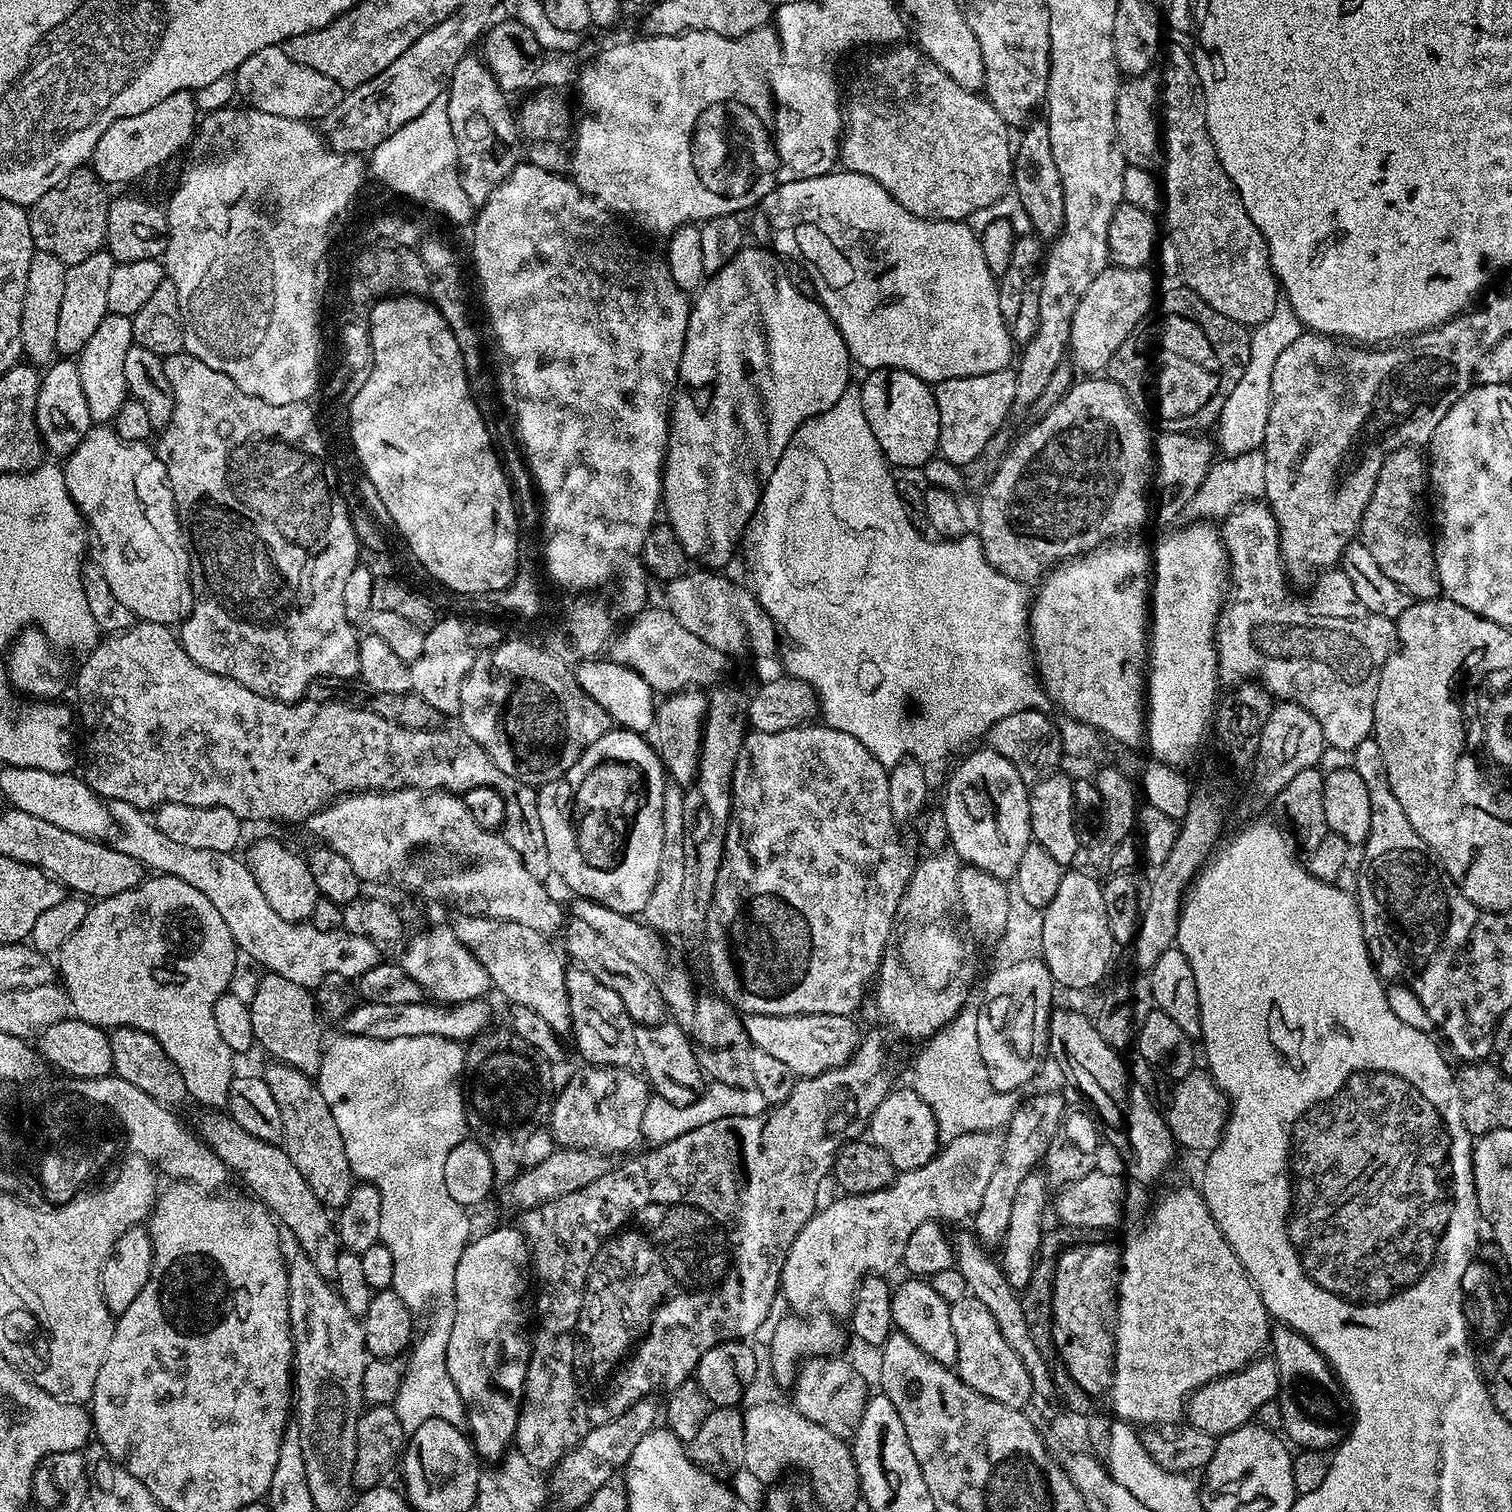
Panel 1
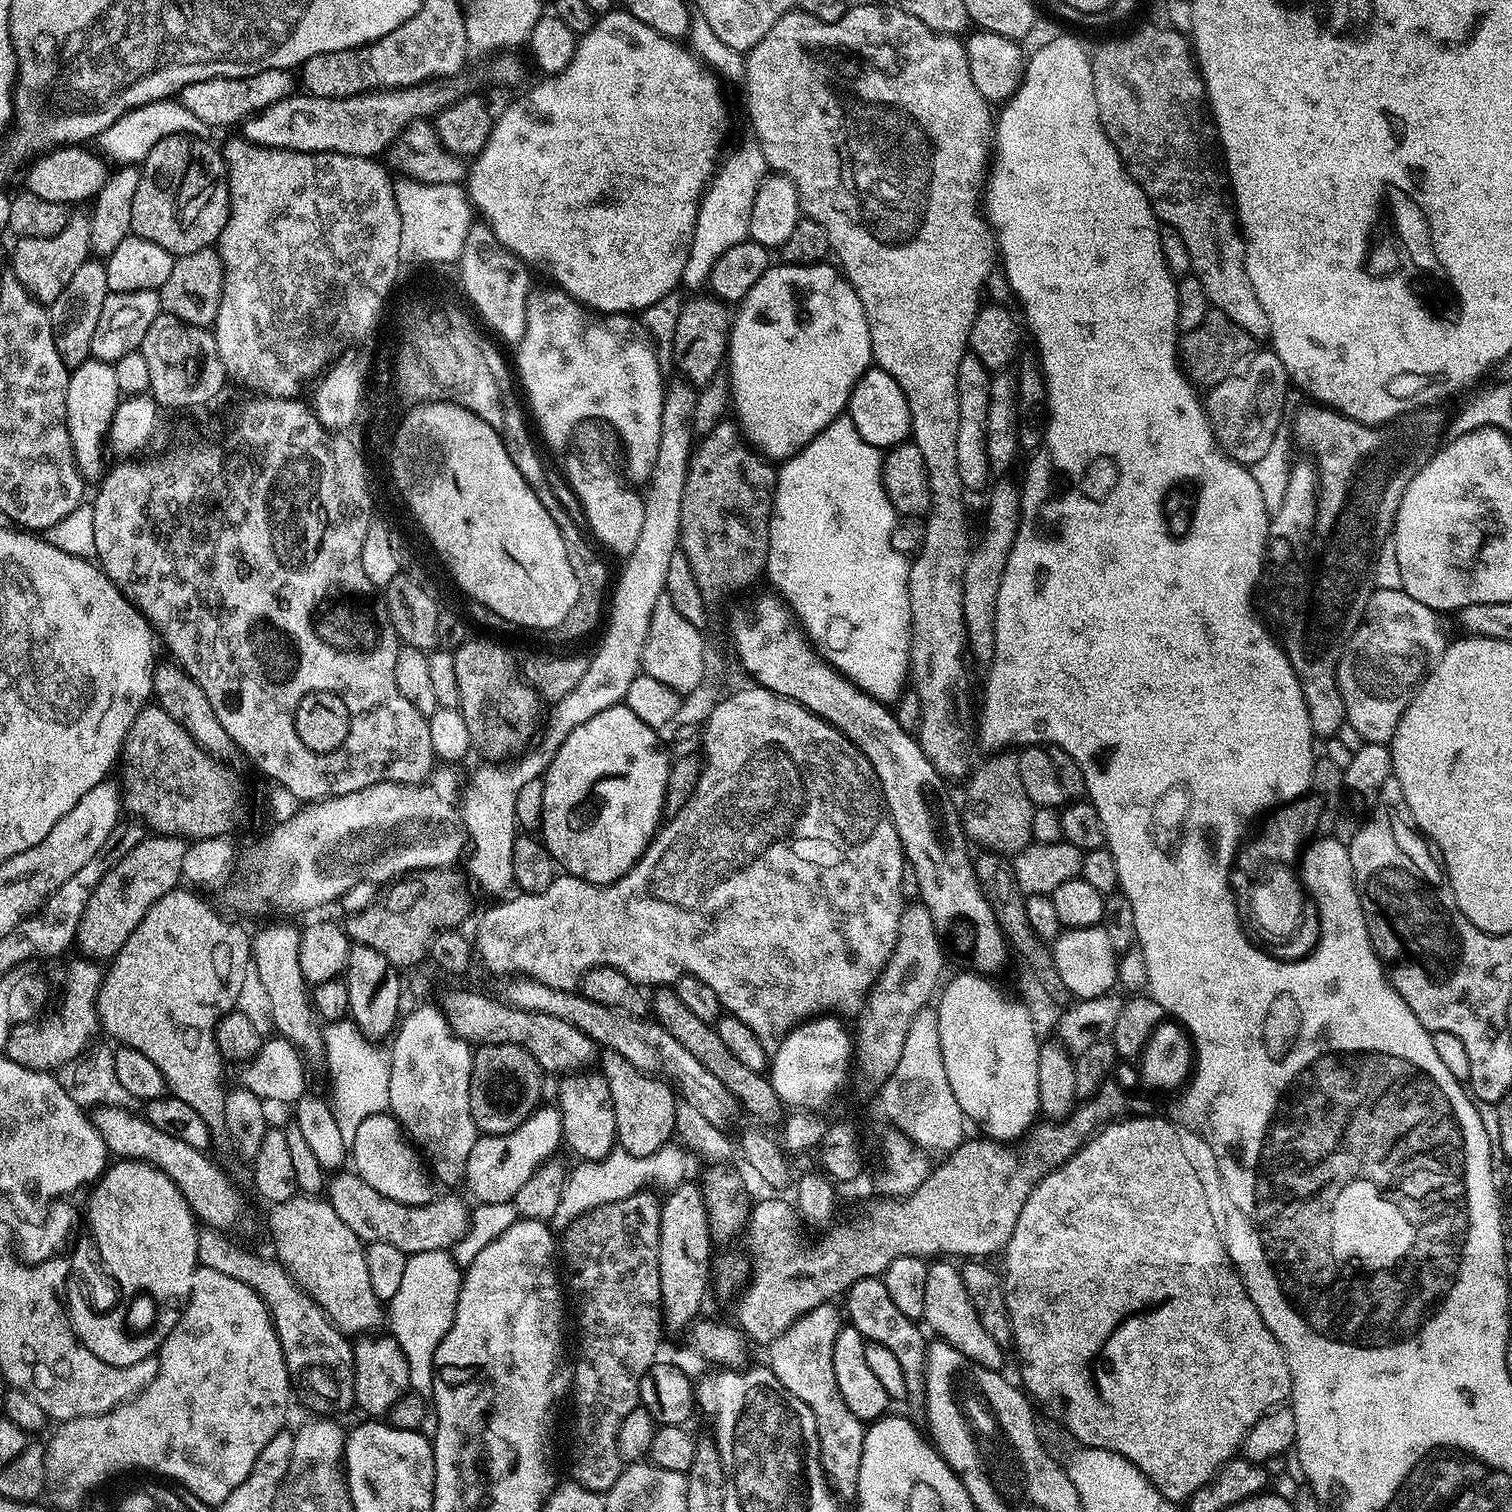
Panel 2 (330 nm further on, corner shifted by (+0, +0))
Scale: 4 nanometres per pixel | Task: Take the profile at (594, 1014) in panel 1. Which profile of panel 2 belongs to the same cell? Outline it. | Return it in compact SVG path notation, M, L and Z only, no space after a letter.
M609 1048L599 1053L598 1068L610 1086L619 1147L625 1148L632 1156L646 1156L667 1145L676 1130L674 1114L678 1096L672 1085L663 1079L638 1071L634 1065L626 1062L626 1058L622 1058L622 1054Z

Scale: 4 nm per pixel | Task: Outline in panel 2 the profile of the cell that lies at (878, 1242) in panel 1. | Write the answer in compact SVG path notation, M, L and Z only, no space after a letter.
M829 1302L810 1310L804 1316L799 1316L781 1336L767 1345L767 1367L778 1378L778 1382L787 1392L794 1394L794 1398L802 1398L806 1406L810 1406L810 1414L814 1414L816 1437L820 1447L820 1466L824 1471L824 1479L830 1485L837 1497L855 1497L858 1482L858 1466L862 1466L862 1442L866 1431L865 1421L858 1419L846 1406L842 1394L838 1390L838 1382L834 1379L834 1338L842 1327L842 1312L836 1309L835 1303Z

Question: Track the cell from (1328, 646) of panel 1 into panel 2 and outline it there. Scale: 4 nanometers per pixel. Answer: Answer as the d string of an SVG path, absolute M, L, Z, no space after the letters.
M1377 587L1372 593L1372 597L1368 600L1368 605L1364 611L1365 617L1360 621L1358 630L1354 630L1354 634L1350 638L1350 642L1343 648L1340 653L1340 661L1338 662L1338 686L1342 694L1342 702L1346 706L1346 721L1350 726L1354 726L1355 730L1361 734L1364 742L1370 744L1388 744L1392 736L1396 732L1398 722L1402 718L1402 714L1410 706L1410 702L1416 697L1416 693L1420 691L1421 684L1424 683L1425 676L1428 675L1433 664L1440 659L1441 654L1448 649L1449 641L1444 640L1444 624L1438 613L1430 606L1422 606L1422 602L1417 602L1415 598L1410 598L1410 594L1406 594L1403 588L1400 589L1382 589Z

